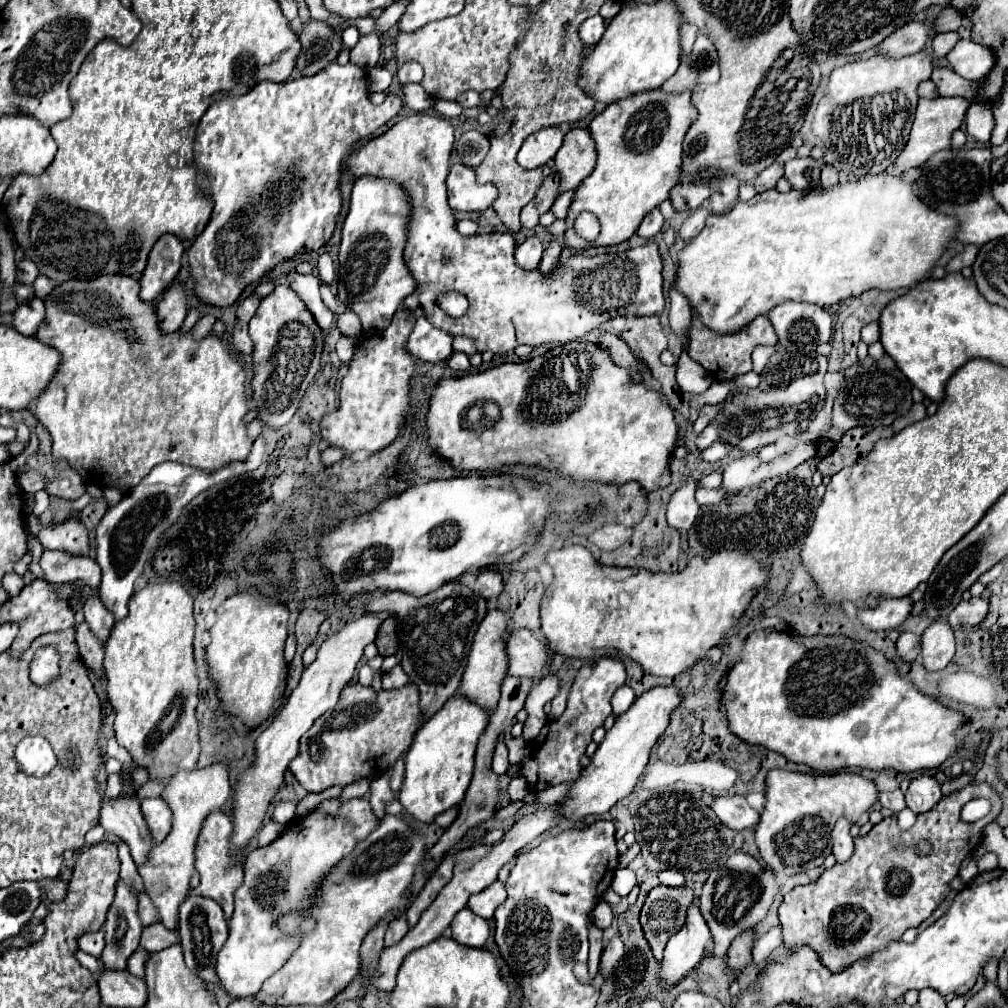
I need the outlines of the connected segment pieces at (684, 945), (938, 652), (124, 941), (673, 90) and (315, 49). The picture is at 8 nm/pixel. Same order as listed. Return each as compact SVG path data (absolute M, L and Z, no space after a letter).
M694 900L684 928L668 940L664 960L660 962L658 978L666 984L666 988L676 986L702 960L708 940L710 928L698 910L698 900Z
M946 620L932 622L922 634L922 664L928 672L944 670L954 656L954 632Z
M124 880L118 882L116 898L108 910L106 918L106 946L102 950L102 966L106 970L126 970L128 958L138 948L142 924L136 912L138 898L126 886Z
M698 36L688 56L682 56L676 74L662 84L662 90L670 94L682 94L696 84L712 84L720 78L718 54L708 36Z
M310 20L298 28L298 40L302 44L302 52L296 58L296 68L302 76L314 76L324 66L334 62L344 50L342 34L334 30L328 22Z

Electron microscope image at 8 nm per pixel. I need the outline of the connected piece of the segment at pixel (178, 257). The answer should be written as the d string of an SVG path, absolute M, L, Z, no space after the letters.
M164 234L152 248L148 266L140 278L140 298L146 302L156 302L160 294L174 282L182 266L184 246L172 236Z

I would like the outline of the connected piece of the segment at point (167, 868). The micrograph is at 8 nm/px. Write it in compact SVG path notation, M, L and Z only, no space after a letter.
M212 764L202 770L196 768L188 772L186 770L178 772L160 796L162 800L168 802L172 810L172 830L162 844L150 848L150 862L146 862L146 866L138 866L138 872L146 884L148 896L152 898L160 912L162 924L170 930L176 926L178 906L184 902L190 890L190 876L194 872L194 846L202 822L210 814L210 810L218 810L228 800L230 796L228 792L230 792L228 768L224 764Z

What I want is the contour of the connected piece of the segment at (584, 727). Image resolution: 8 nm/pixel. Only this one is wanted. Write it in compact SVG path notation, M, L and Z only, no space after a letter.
M600 658L594 664L584 664L576 680L570 688L568 696L568 706L560 718L550 718L542 732L526 746L526 754L522 756L520 762L510 764L508 776L510 778L524 778L528 790L540 792L544 788L562 784L562 782L572 782L578 778L580 772L580 756L584 754L586 746L592 740L592 732L604 724L606 716L612 714L610 698L612 694L626 682L626 668L622 660L616 658Z

